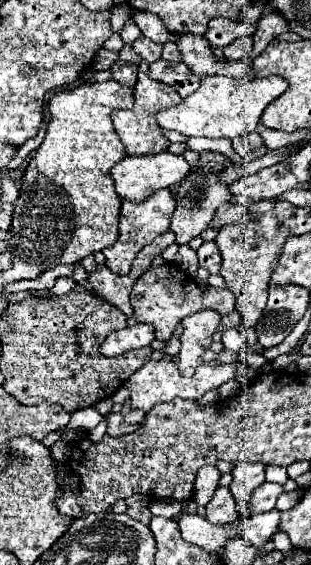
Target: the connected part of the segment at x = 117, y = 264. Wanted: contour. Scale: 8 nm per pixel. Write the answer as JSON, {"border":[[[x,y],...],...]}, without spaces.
{"border":[[[162,188],[160,192],[148,196],[146,200],[142,202],[130,202],[130,200],[124,200],[122,202],[122,208],[120,208],[120,224],[118,224],[118,240],[108,246],[106,250],[102,250],[102,254],[106,256],[106,266],[116,272],[116,274],[128,274],[130,272],[130,266],[136,258],[136,254],[140,252],[140,248],[148,242],[152,242],[156,236],[164,234],[170,230],[170,220],[172,220],[172,214],[174,214],[174,208],[176,208],[176,202],[170,194],[168,188]]]}

